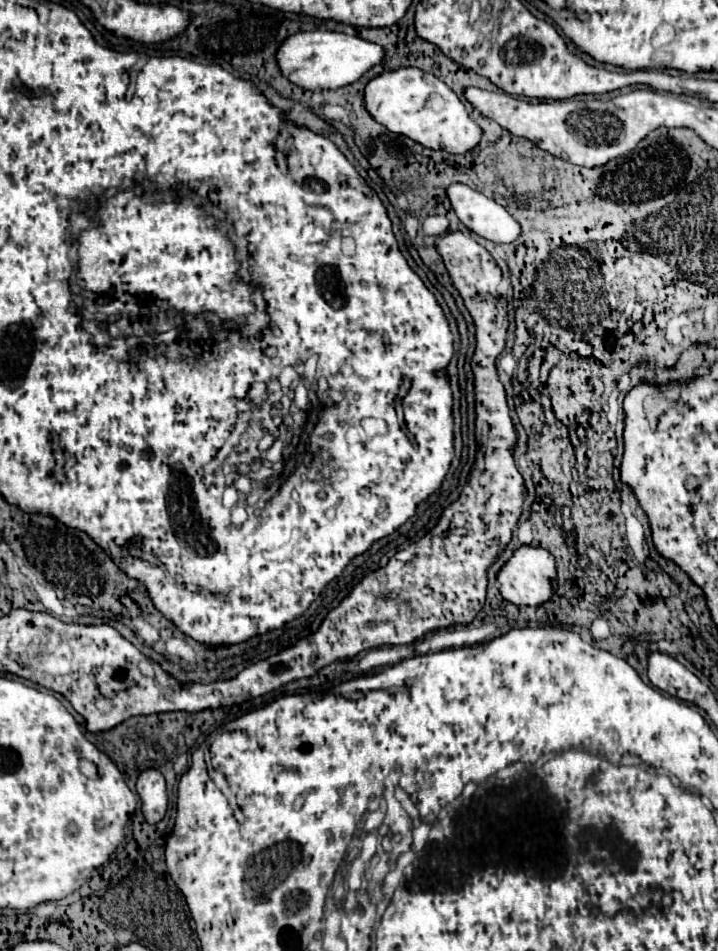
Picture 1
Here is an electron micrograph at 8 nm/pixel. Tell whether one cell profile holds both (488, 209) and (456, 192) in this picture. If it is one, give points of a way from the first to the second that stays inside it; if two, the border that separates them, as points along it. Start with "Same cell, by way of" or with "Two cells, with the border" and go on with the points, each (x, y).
Same cell, by way of (469, 203)

